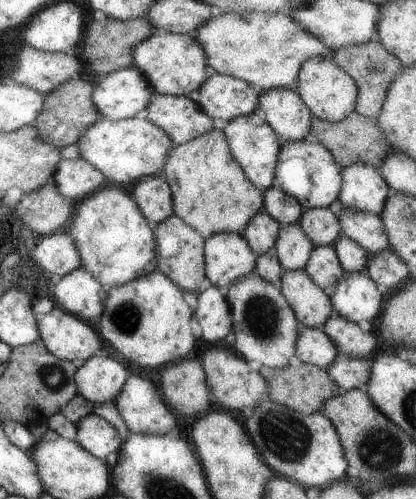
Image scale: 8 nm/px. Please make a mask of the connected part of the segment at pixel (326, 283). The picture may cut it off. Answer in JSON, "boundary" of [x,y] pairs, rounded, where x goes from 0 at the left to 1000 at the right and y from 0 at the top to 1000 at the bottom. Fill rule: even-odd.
{"boundary":[[[755,493],[733,547],[764,575],[798,587],[805,573],[829,555],[827,539],[798,493]]]}

